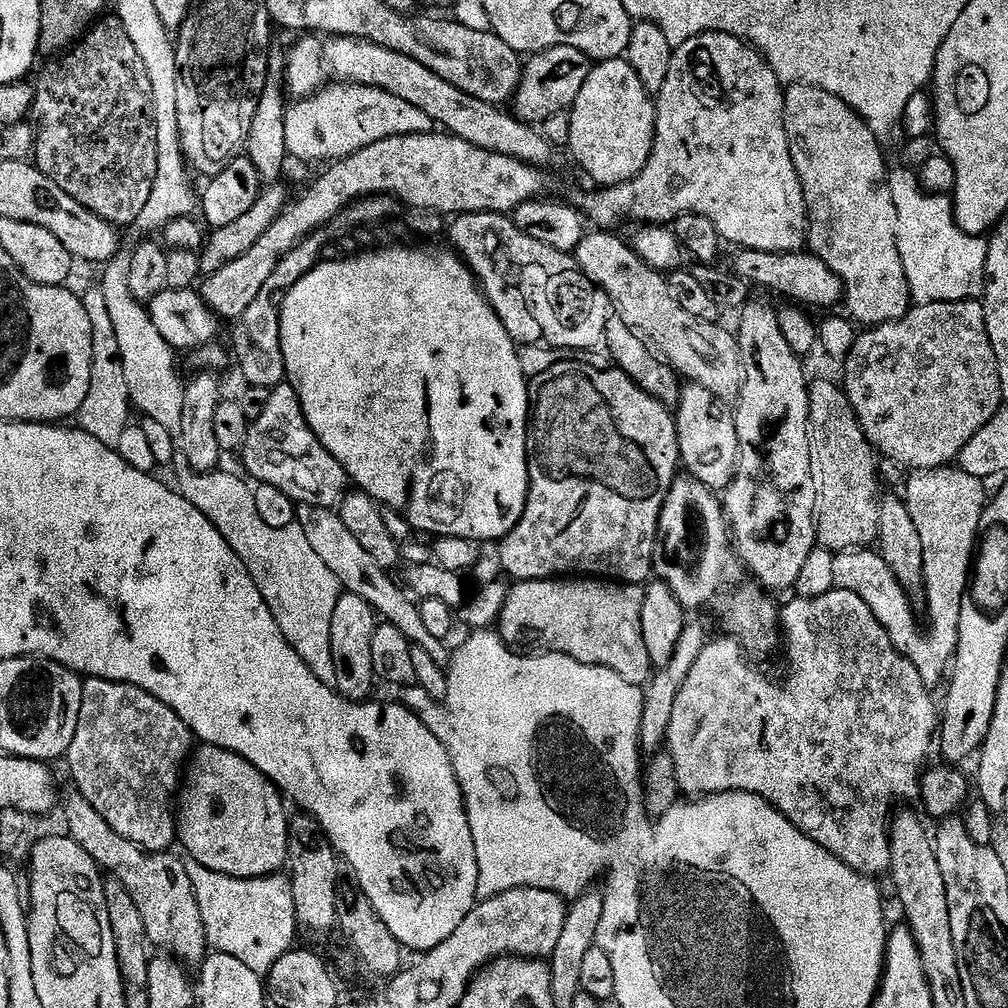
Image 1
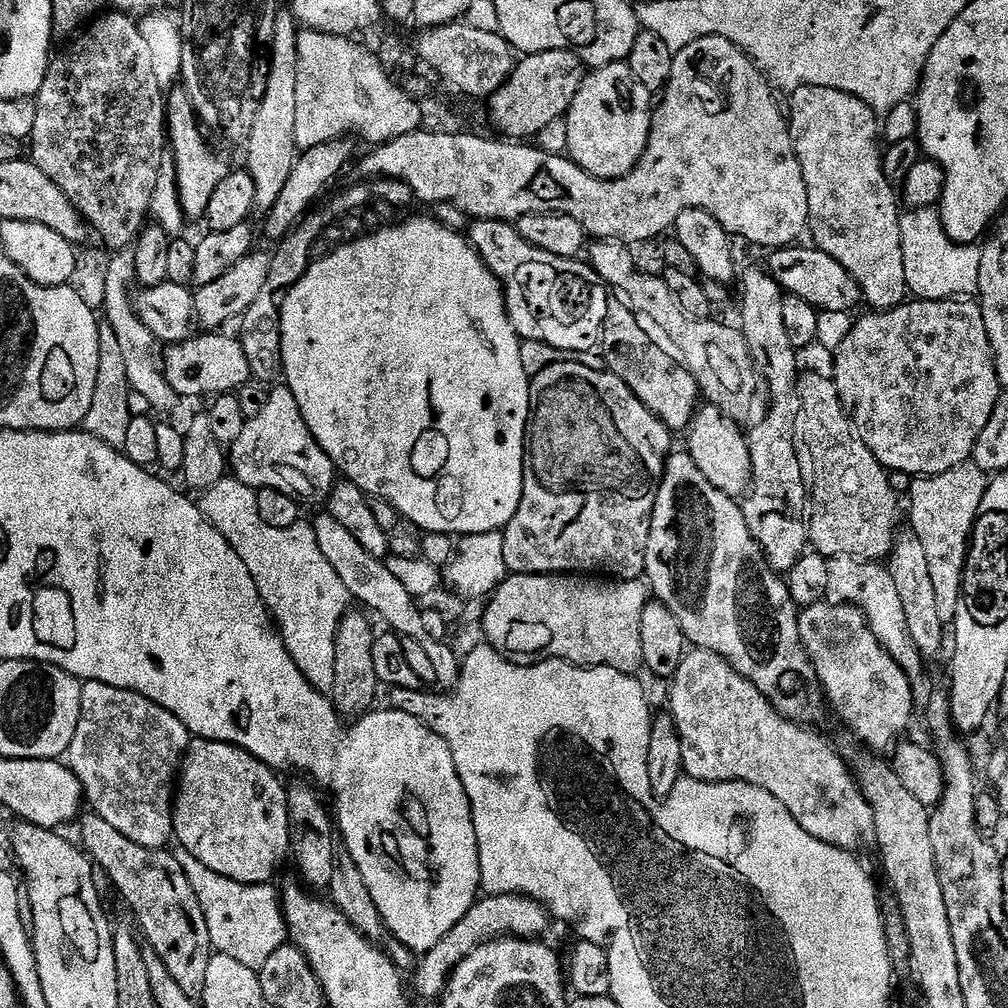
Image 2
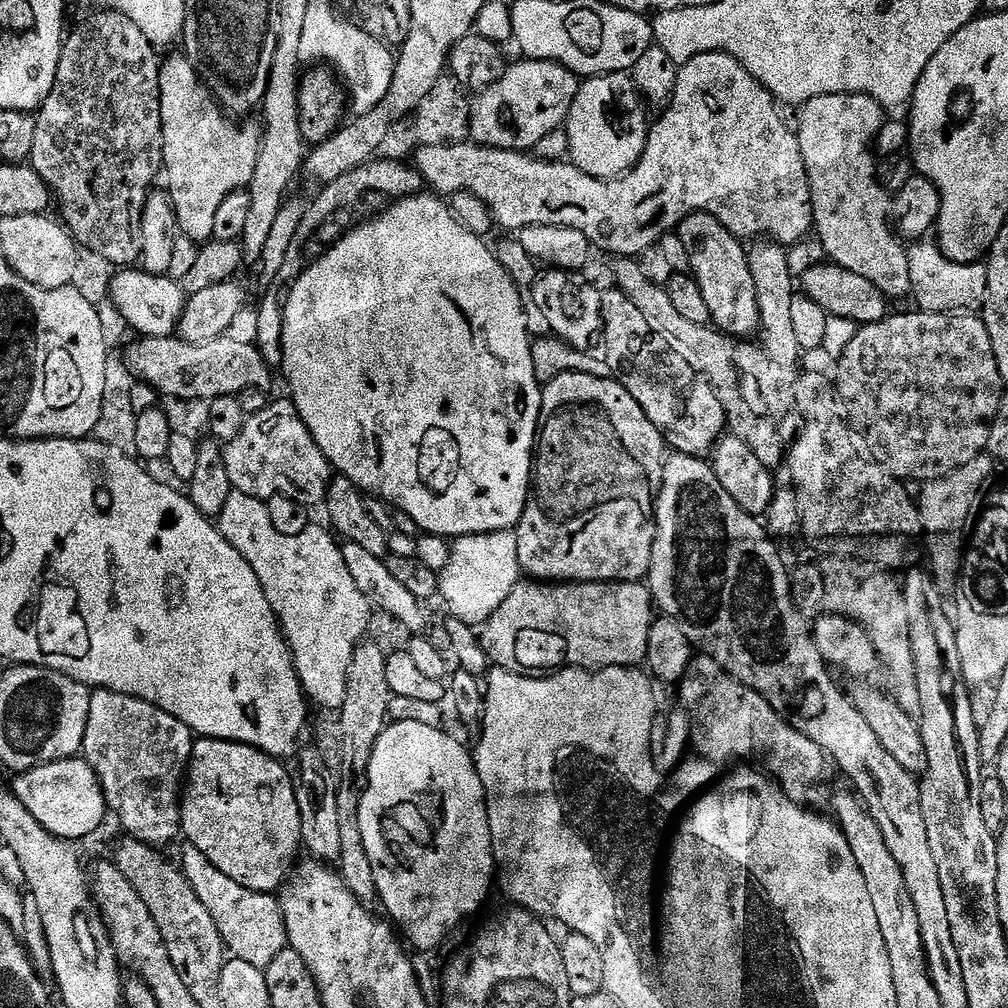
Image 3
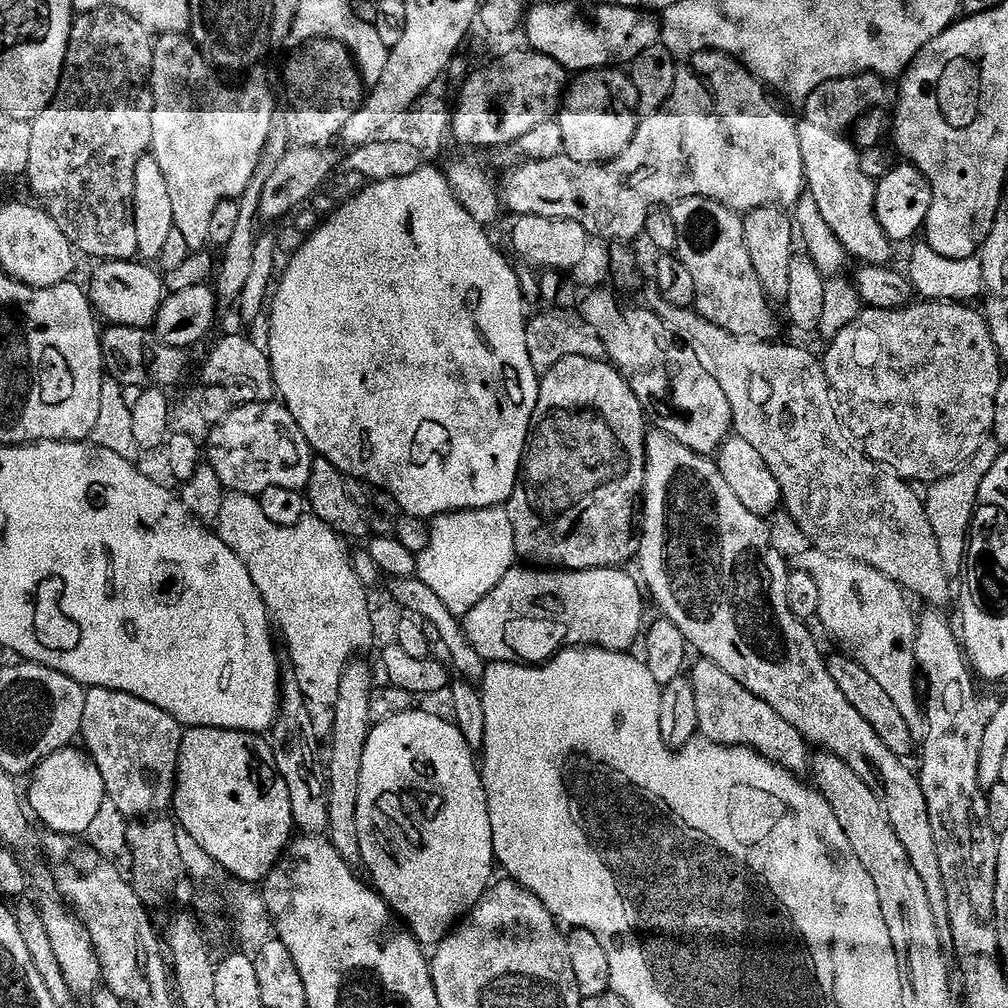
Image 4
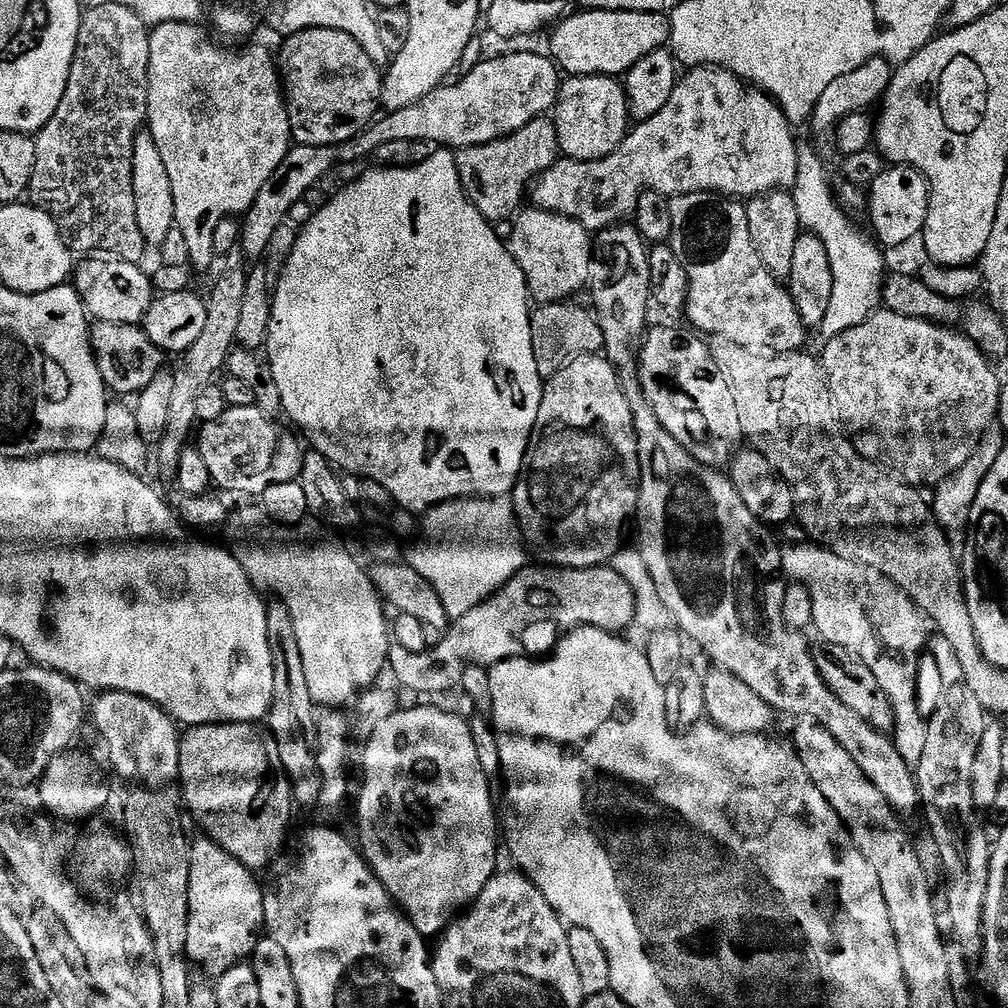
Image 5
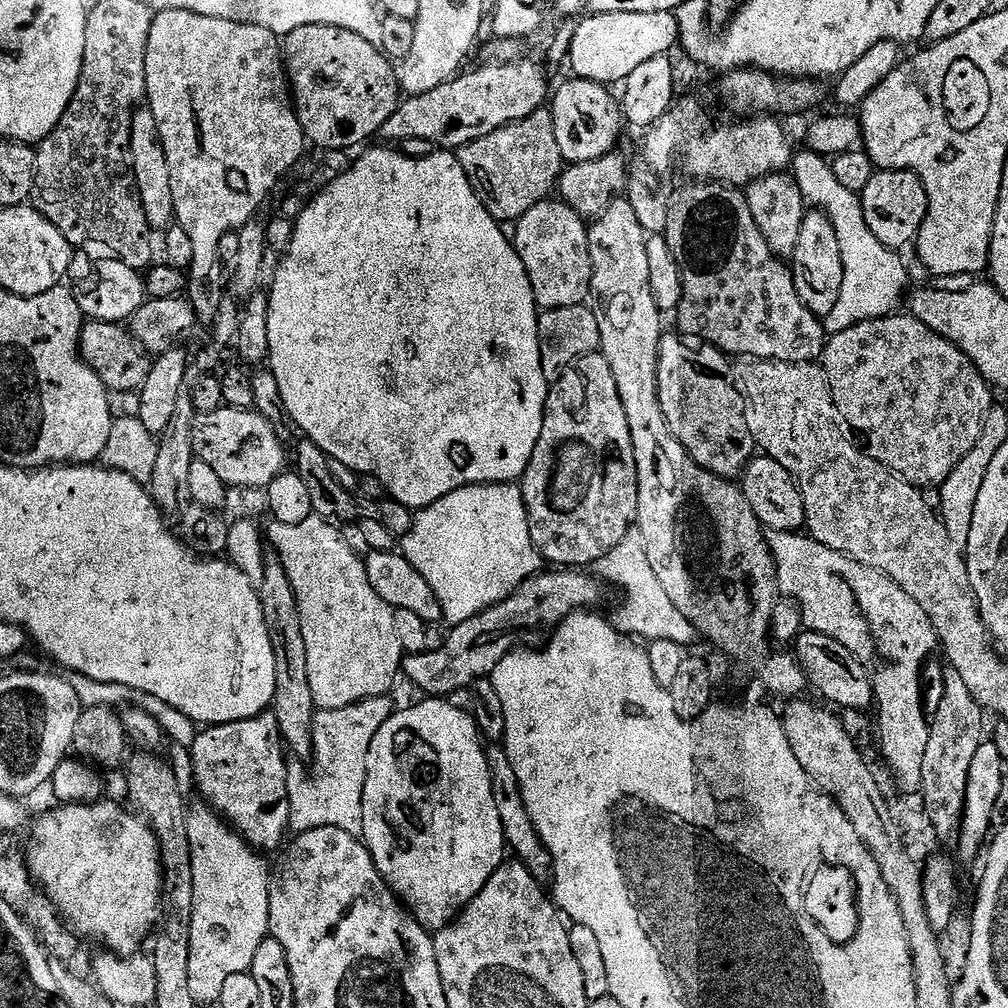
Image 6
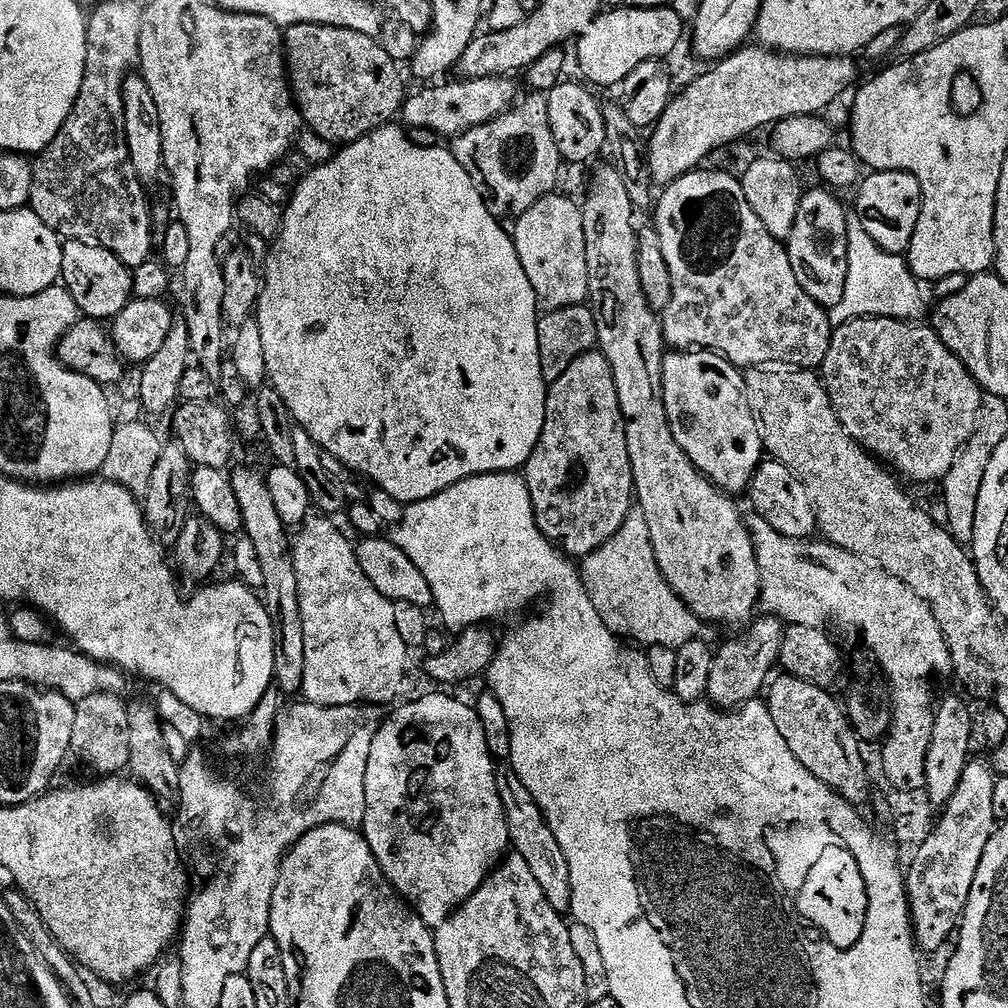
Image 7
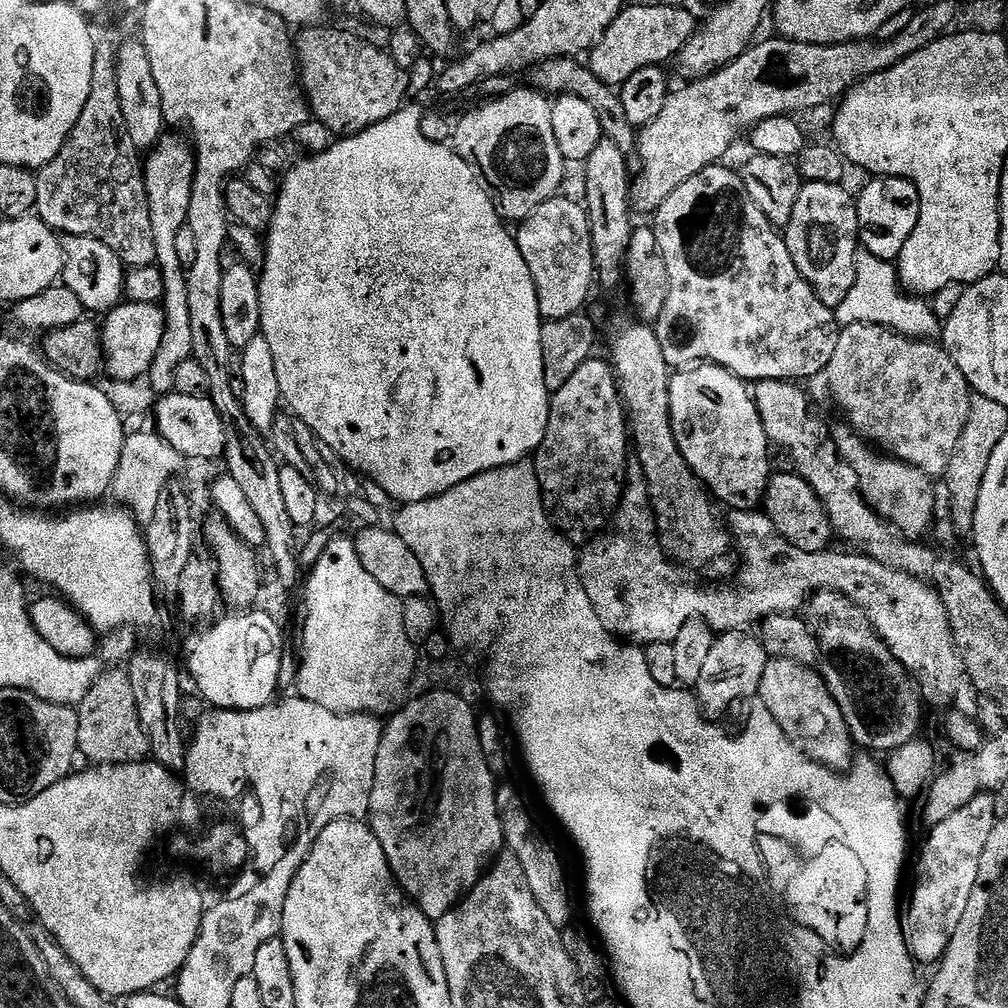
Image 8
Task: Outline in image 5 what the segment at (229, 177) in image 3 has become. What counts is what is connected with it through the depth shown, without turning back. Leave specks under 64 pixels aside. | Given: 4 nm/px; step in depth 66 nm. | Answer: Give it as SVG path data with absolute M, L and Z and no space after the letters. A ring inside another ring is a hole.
M170 21L151 29L146 121L147 131L151 132L170 173L176 227L186 238L190 264L197 273L217 263L214 230L218 222L247 212L254 198L258 198L258 190L270 182L270 174L282 166L294 144L281 72L273 53L271 56L260 44L249 48L236 46L231 52L215 44L220 42L211 35L208 37L200 27L199 23Z

